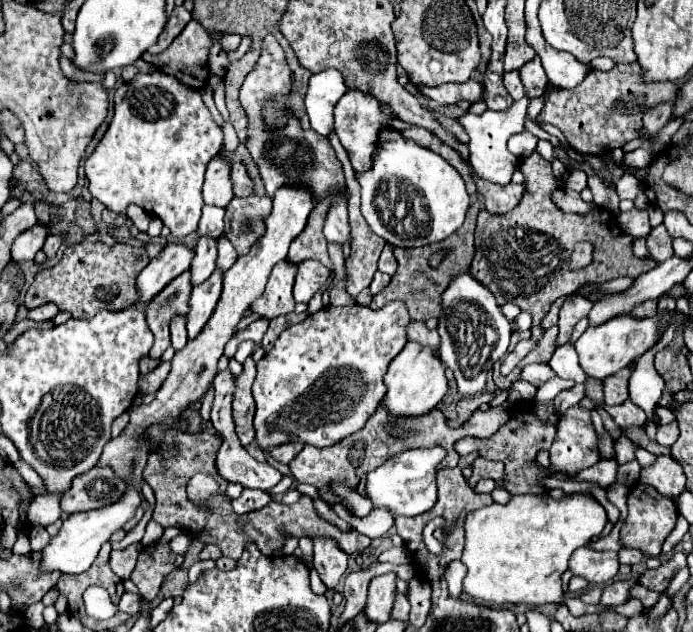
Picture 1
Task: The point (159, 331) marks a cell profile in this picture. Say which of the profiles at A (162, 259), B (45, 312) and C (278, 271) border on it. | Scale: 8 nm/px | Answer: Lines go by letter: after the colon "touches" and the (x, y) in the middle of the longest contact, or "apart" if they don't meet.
A: touches (164, 286)
B: apart
C: apart

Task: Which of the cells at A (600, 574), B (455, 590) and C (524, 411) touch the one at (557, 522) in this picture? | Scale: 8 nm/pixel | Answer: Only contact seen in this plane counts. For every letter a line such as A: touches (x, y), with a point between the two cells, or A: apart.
A: touches (572, 553)
B: touches (464, 577)
C: touches (525, 493)

